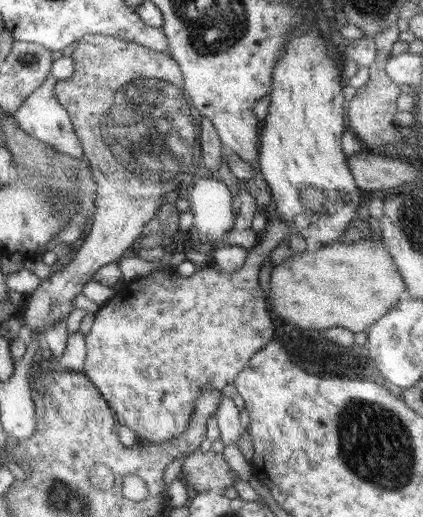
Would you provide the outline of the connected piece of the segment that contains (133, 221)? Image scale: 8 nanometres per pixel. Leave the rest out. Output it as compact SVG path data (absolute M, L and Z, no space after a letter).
M88 34L78 41L71 56L75 63L74 75L57 82L55 96L70 114L85 159L93 171L97 189L96 208L91 226L84 234L86 239L82 247L76 249L72 261L62 271L44 278L31 293L24 307L25 333L35 331L41 334L46 328L58 324L60 319L67 318L75 310L72 301L82 293L82 287L92 281L98 269L117 263L125 251L134 247L135 242L142 238L146 223L156 216L164 203L163 195L171 190L180 190L186 180L192 179L193 174L199 172L198 160L202 156L200 138L203 116L182 88L185 79L179 64L167 53L135 42Z

